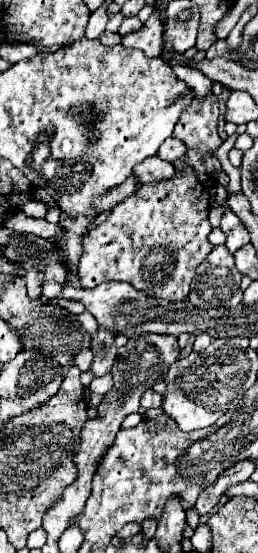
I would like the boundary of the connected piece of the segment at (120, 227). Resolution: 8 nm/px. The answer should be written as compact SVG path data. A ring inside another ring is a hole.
M208 93L204 99L192 99L176 123L174 137L184 141L184 159L174 161L174 175L156 185L140 185L124 203L116 205L110 217L84 237L78 275L84 289L94 289L108 281L130 283L156 299L180 301L188 297L196 267L208 257L212 245L208 233L212 225L208 211L216 179L206 171L204 157L214 155L222 145L218 135L218 99Z

